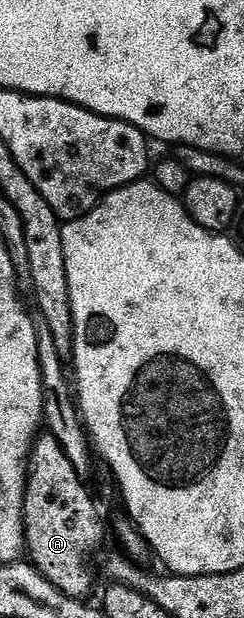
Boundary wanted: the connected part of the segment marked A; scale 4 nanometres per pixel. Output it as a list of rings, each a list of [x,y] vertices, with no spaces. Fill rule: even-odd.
[[[43,433],[30,451],[22,523],[26,526],[25,553],[33,566],[60,592],[86,600],[94,590],[90,557],[101,548],[106,530],[98,506],[82,480],[83,475],[73,467],[61,444],[51,433]]]

